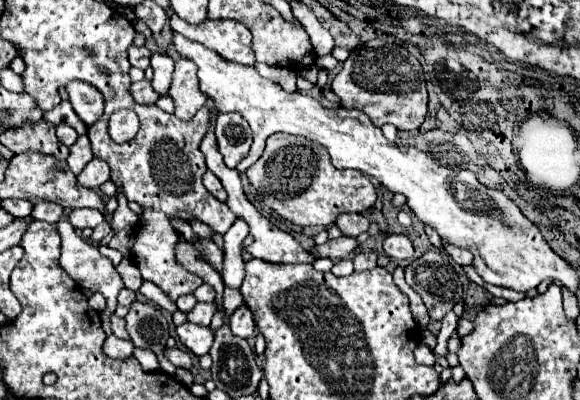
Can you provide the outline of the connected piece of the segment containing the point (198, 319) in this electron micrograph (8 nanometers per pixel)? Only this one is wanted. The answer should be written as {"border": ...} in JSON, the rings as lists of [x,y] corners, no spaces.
{"border":[[[196,304],[190,312],[188,312],[188,322],[200,324],[200,326],[210,326],[212,314],[216,312],[214,304]]]}

